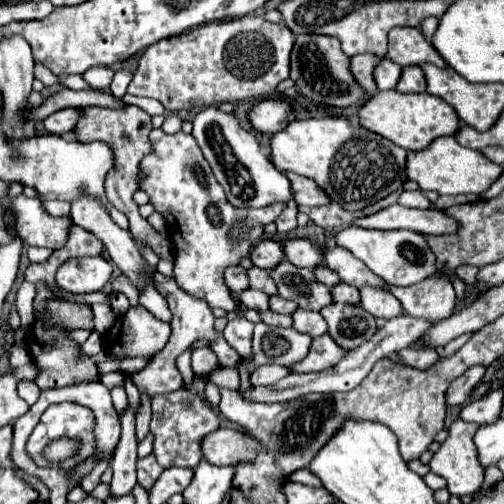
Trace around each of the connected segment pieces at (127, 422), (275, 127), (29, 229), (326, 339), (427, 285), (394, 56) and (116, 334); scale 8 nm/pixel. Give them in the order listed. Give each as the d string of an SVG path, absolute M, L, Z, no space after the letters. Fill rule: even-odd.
M127 406L119 414L121 422L121 440L117 444L117 450L113 454L111 470L113 470L113 480L111 480L111 496L119 498L131 492L131 488L137 484L136 464L137 436L135 436L135 410Z
M263 100L263 102L255 104L253 110L249 112L249 120L251 120L253 128L263 134L281 132L283 128L287 128L287 124L291 120L295 120L295 116L297 116L297 112L285 100Z
M23 194L11 200L15 216L15 230L29 246L39 248L63 248L73 220L69 216L51 216L39 198L27 198Z
M323 334L319 338L313 338L309 346L309 354L301 362L289 366L289 370L291 372L319 372L319 370L335 366L335 362L339 362L339 358L343 358L345 352L347 350L331 342L329 334Z
M433 274L407 288L385 282L385 288L401 302L407 314L417 318L427 318L433 324L449 318L451 310L457 304L453 284L443 274Z
M393 28L389 32L389 52L387 58L399 66L421 66L425 62L439 68L447 68L447 62L439 56L431 42L425 40L419 28Z
M143 306L129 308L105 334L105 348L117 356L155 356L159 354L171 334L167 322L157 320Z

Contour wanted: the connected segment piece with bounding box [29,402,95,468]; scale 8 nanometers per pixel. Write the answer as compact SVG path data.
M71 402L49 406L29 438L29 442L35 442L35 460L43 462L43 448L49 442L57 438L71 438L79 440L81 445L78 452L64 462L64 467L81 464L95 451L94 425L95 417L89 408Z

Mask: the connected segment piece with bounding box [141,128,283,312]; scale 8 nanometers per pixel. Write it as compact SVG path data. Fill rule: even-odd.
M157 128L151 130L149 138L153 152L143 160L141 190L151 196L151 204L165 216L167 226L175 226L175 232L181 232L181 238L171 238L175 244L173 278L183 290L207 300L209 306L231 312L235 310L235 300L223 282L223 272L225 268L251 256L251 250L261 238L265 224L277 220L277 216L283 212L283 204L271 204L255 210L235 208L227 202L221 184L215 180L191 134L165 134L161 128ZM195 168L203 170L203 182L197 178Z

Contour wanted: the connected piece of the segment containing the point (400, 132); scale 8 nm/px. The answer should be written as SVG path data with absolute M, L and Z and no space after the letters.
M397 90L373 94L359 110L359 124L367 130L391 140L405 150L425 150L439 136L453 136L461 128L457 112L439 96L431 94L399 94Z

